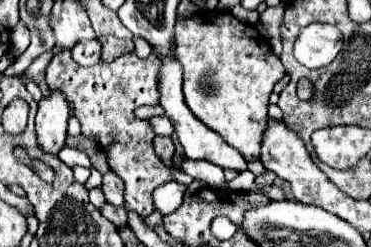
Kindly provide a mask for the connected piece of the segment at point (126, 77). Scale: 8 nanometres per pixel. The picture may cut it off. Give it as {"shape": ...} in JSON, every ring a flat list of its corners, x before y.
{"shape":[[68,49,58,51,46,67,48,87,66,93,74,115,82,123,82,135,102,145,112,171,124,179,124,207,128,211,136,211,140,217,146,217,154,211,152,191,156,189,156,185,172,181,170,167,164,165,152,149,152,127,148,127,148,121,140,121,134,115,134,109,140,105,158,105,158,73,160,63,156,63,156,55,150,55,148,59,138,59,134,53,130,53,122,55,118,61,108,63,108,67,84,69,72,61]]}

